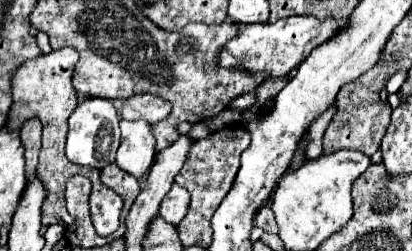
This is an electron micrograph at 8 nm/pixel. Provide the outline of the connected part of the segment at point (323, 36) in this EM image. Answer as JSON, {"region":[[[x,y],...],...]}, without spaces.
{"region":[[[289,16],[281,18],[275,24],[249,24],[239,26],[239,36],[229,40],[219,56],[221,66],[239,66],[249,72],[263,72],[267,76],[281,76],[289,74],[293,68],[297,68],[315,46],[325,44],[331,40],[341,28],[349,24],[347,18],[313,18],[313,16]]]}

